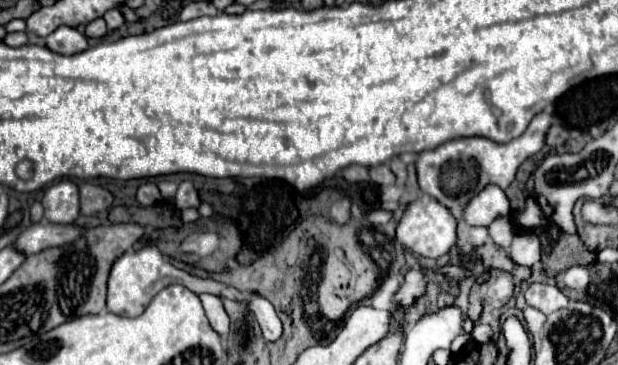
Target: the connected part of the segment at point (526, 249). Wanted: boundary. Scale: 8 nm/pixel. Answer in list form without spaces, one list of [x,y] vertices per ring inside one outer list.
[[[519,234],[513,238],[509,258],[519,266],[533,266],[541,260],[541,244],[535,234]]]

